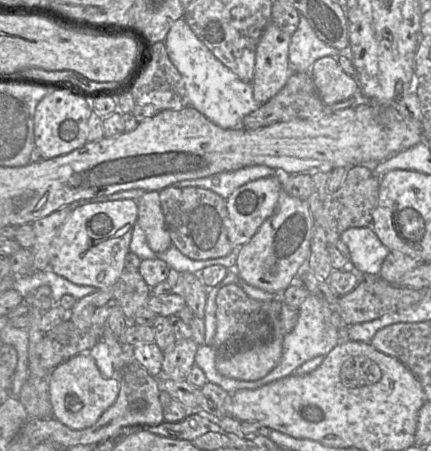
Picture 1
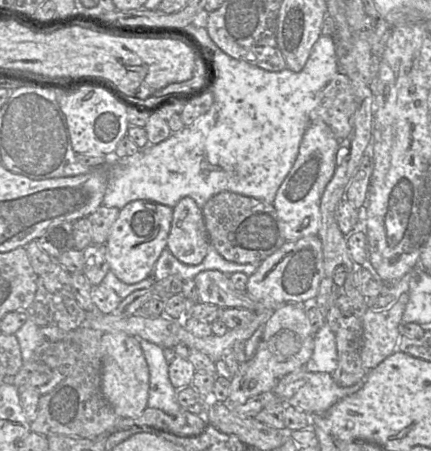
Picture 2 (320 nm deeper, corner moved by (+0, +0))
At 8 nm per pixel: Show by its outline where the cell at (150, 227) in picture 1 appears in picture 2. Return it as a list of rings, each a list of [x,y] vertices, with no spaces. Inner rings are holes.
[[[184,197],[172,209],[173,217],[167,238],[167,249],[184,264],[200,264],[211,246],[201,208],[192,198]]]

